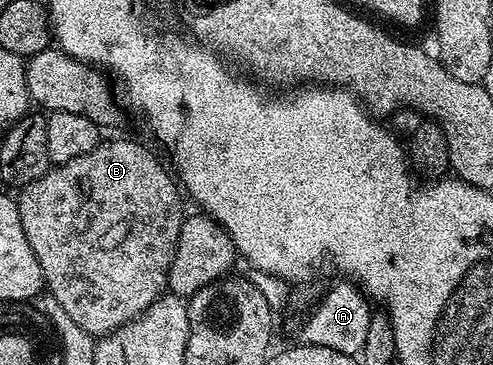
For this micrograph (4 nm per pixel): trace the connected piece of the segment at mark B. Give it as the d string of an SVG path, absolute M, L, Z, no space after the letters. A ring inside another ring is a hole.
M101 139L86 154L78 158L70 158L70 162L49 167L48 172L42 178L23 185L19 189L20 196L16 200L18 214L22 218L22 231L26 233L26 242L30 242L30 250L34 250L34 258L38 258L38 266L42 266L42 274L47 291L56 299L58 306L82 326L82 330L89 332L93 338L108 335L116 331L122 325L130 323L136 317L142 315L155 300L165 295L168 286L168 271L172 265L172 259L176 253L176 244L180 241L180 228L184 224L186 209L180 205L181 189L174 179L173 173L160 165L160 160L152 152L147 152L140 144L132 140L108 140Z

